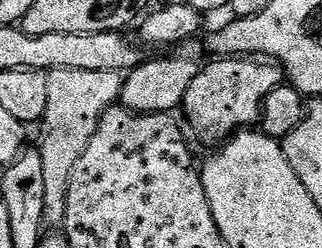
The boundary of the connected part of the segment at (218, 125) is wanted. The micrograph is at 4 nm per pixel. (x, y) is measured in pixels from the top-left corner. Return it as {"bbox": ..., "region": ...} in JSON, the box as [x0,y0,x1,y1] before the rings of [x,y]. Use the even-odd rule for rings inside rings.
{"bbox":[181,57,285,143],"region":[[[228,57],[226,59],[208,60],[208,65],[204,64],[199,70],[199,74],[189,85],[189,91],[185,91],[185,99],[181,106],[181,113],[187,116],[186,124],[195,128],[195,133],[203,141],[219,141],[223,143],[228,140],[236,131],[247,131],[251,125],[260,120],[263,111],[263,100],[278,85],[284,84],[285,74],[278,65],[274,63],[264,63],[259,59],[249,57]]]}

